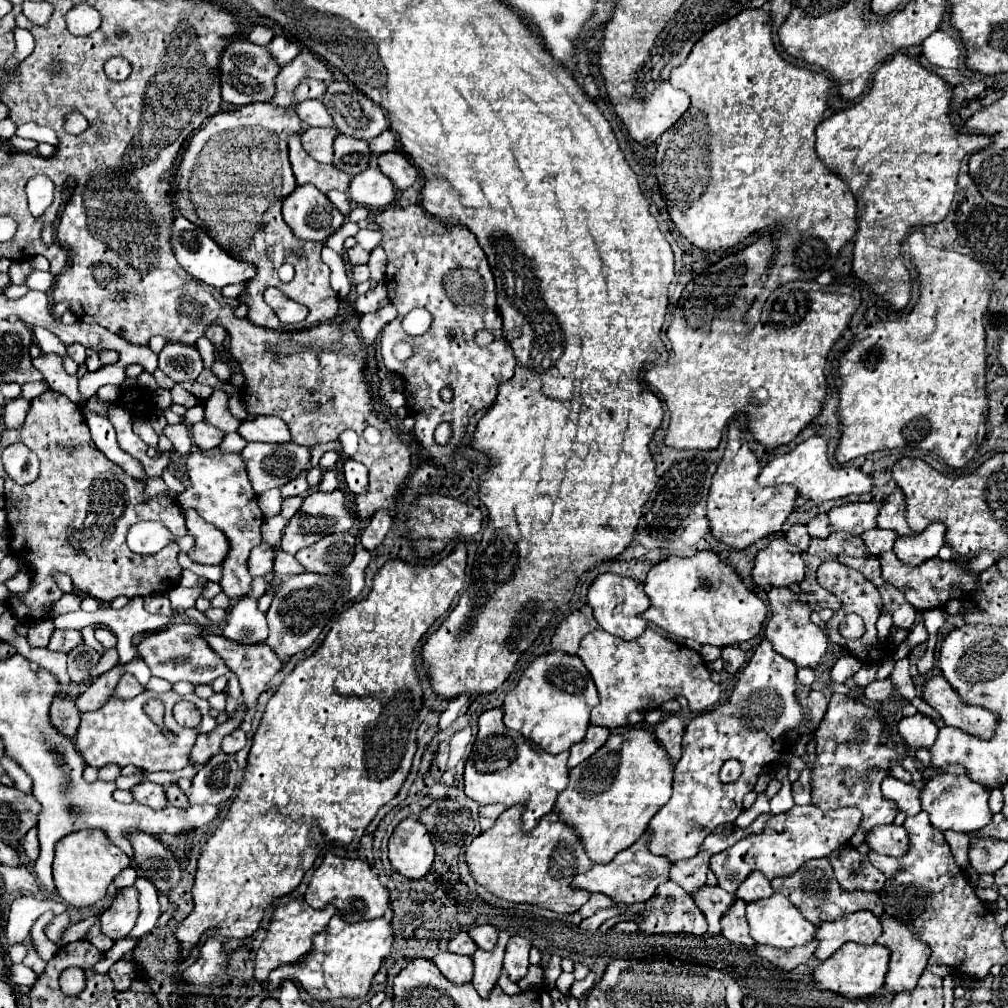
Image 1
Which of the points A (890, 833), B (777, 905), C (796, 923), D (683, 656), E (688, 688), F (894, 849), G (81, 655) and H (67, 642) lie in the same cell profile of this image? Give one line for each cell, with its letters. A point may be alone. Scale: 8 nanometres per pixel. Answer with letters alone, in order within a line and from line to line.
A F
B C
D E
G
H

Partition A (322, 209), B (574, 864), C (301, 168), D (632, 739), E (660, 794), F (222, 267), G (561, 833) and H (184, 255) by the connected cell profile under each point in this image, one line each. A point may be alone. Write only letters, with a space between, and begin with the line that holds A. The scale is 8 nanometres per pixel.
A
B G
C
D E
F H

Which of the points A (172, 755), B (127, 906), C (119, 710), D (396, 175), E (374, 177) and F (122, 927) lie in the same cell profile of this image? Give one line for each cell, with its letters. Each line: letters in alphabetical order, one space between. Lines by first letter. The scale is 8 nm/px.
A C
B F
D
E

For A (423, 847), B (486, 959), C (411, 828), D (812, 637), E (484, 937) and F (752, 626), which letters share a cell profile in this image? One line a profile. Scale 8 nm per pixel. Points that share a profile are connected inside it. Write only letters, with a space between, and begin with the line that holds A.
A C
B
D
E
F

